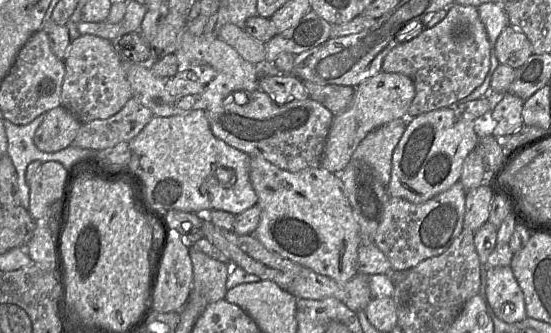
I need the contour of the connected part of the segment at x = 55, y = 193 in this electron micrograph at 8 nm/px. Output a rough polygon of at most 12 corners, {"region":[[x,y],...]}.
{"region":[[57,161],[43,162],[29,184],[35,220],[64,199],[71,177]]}

